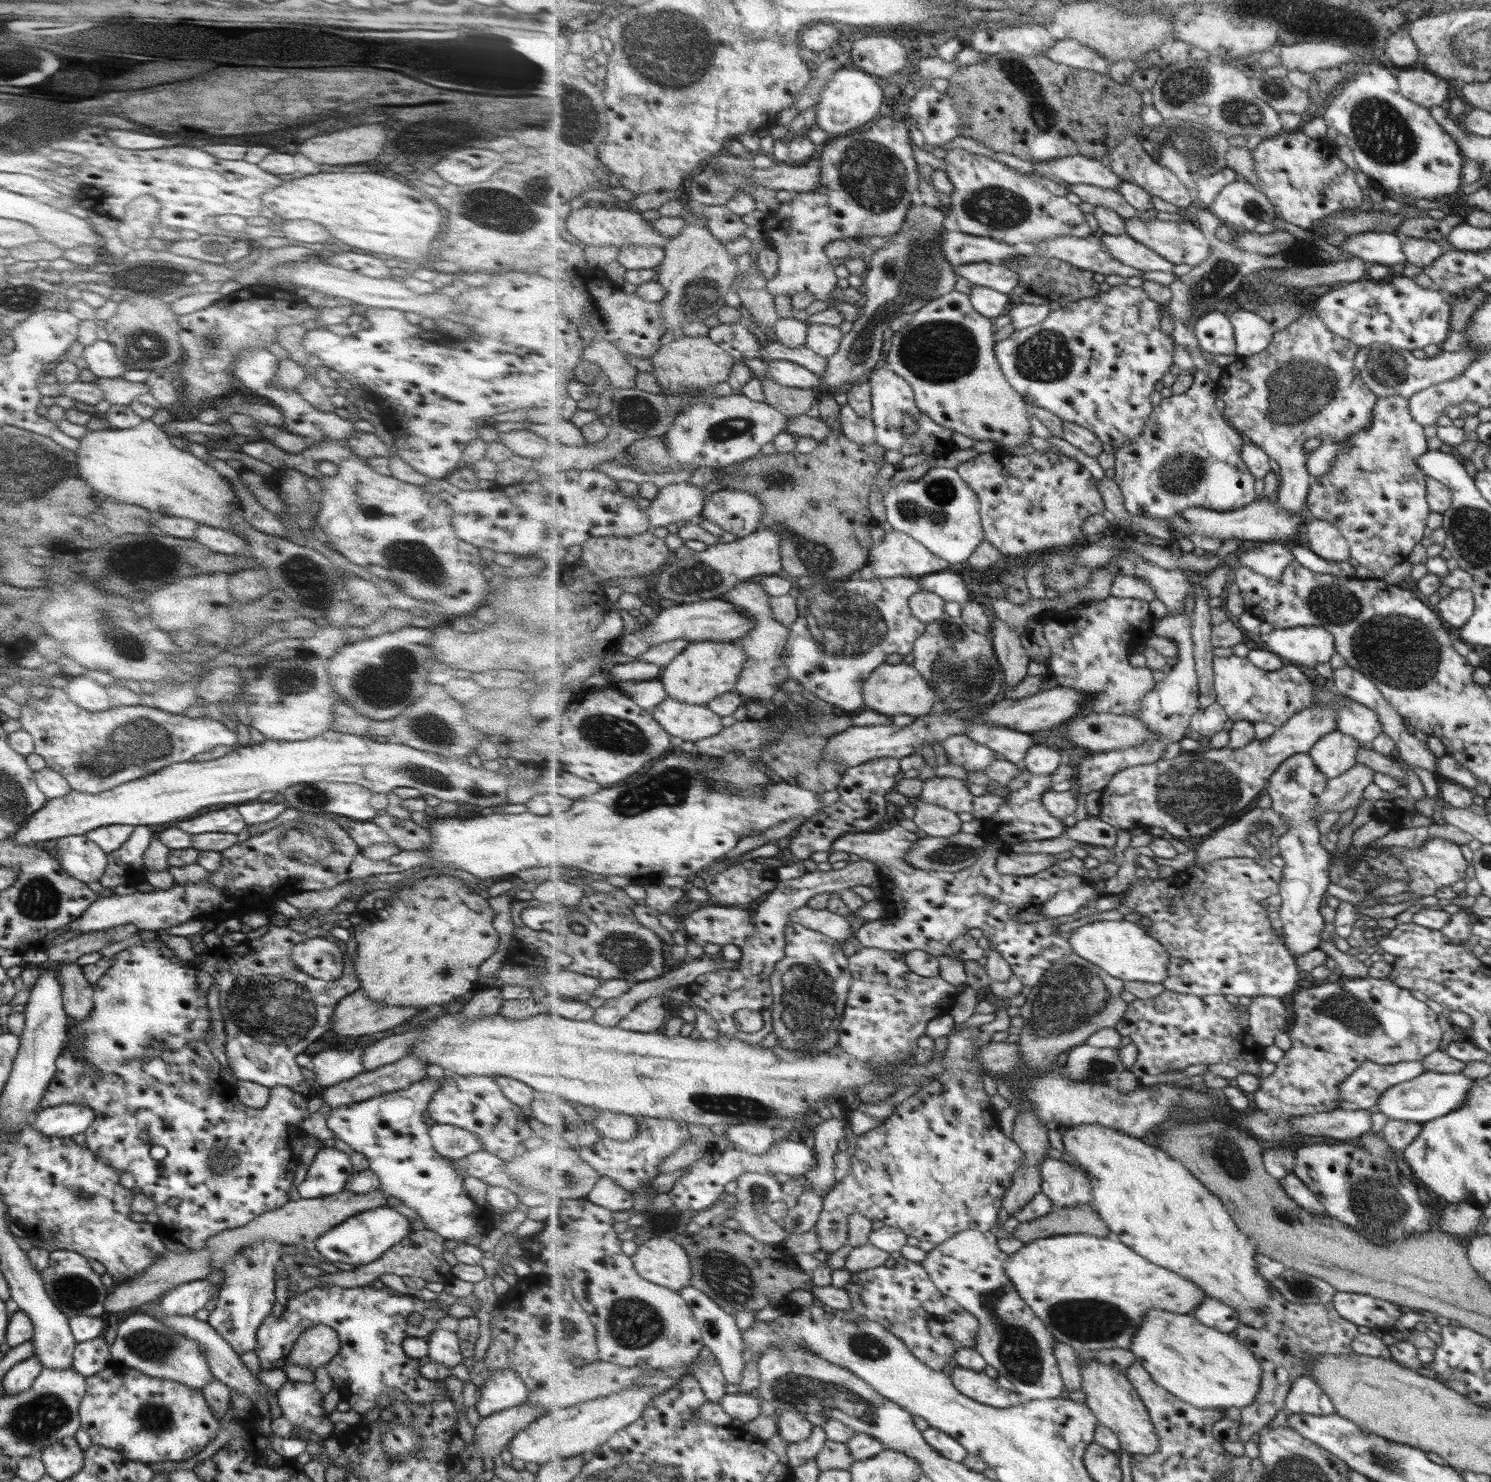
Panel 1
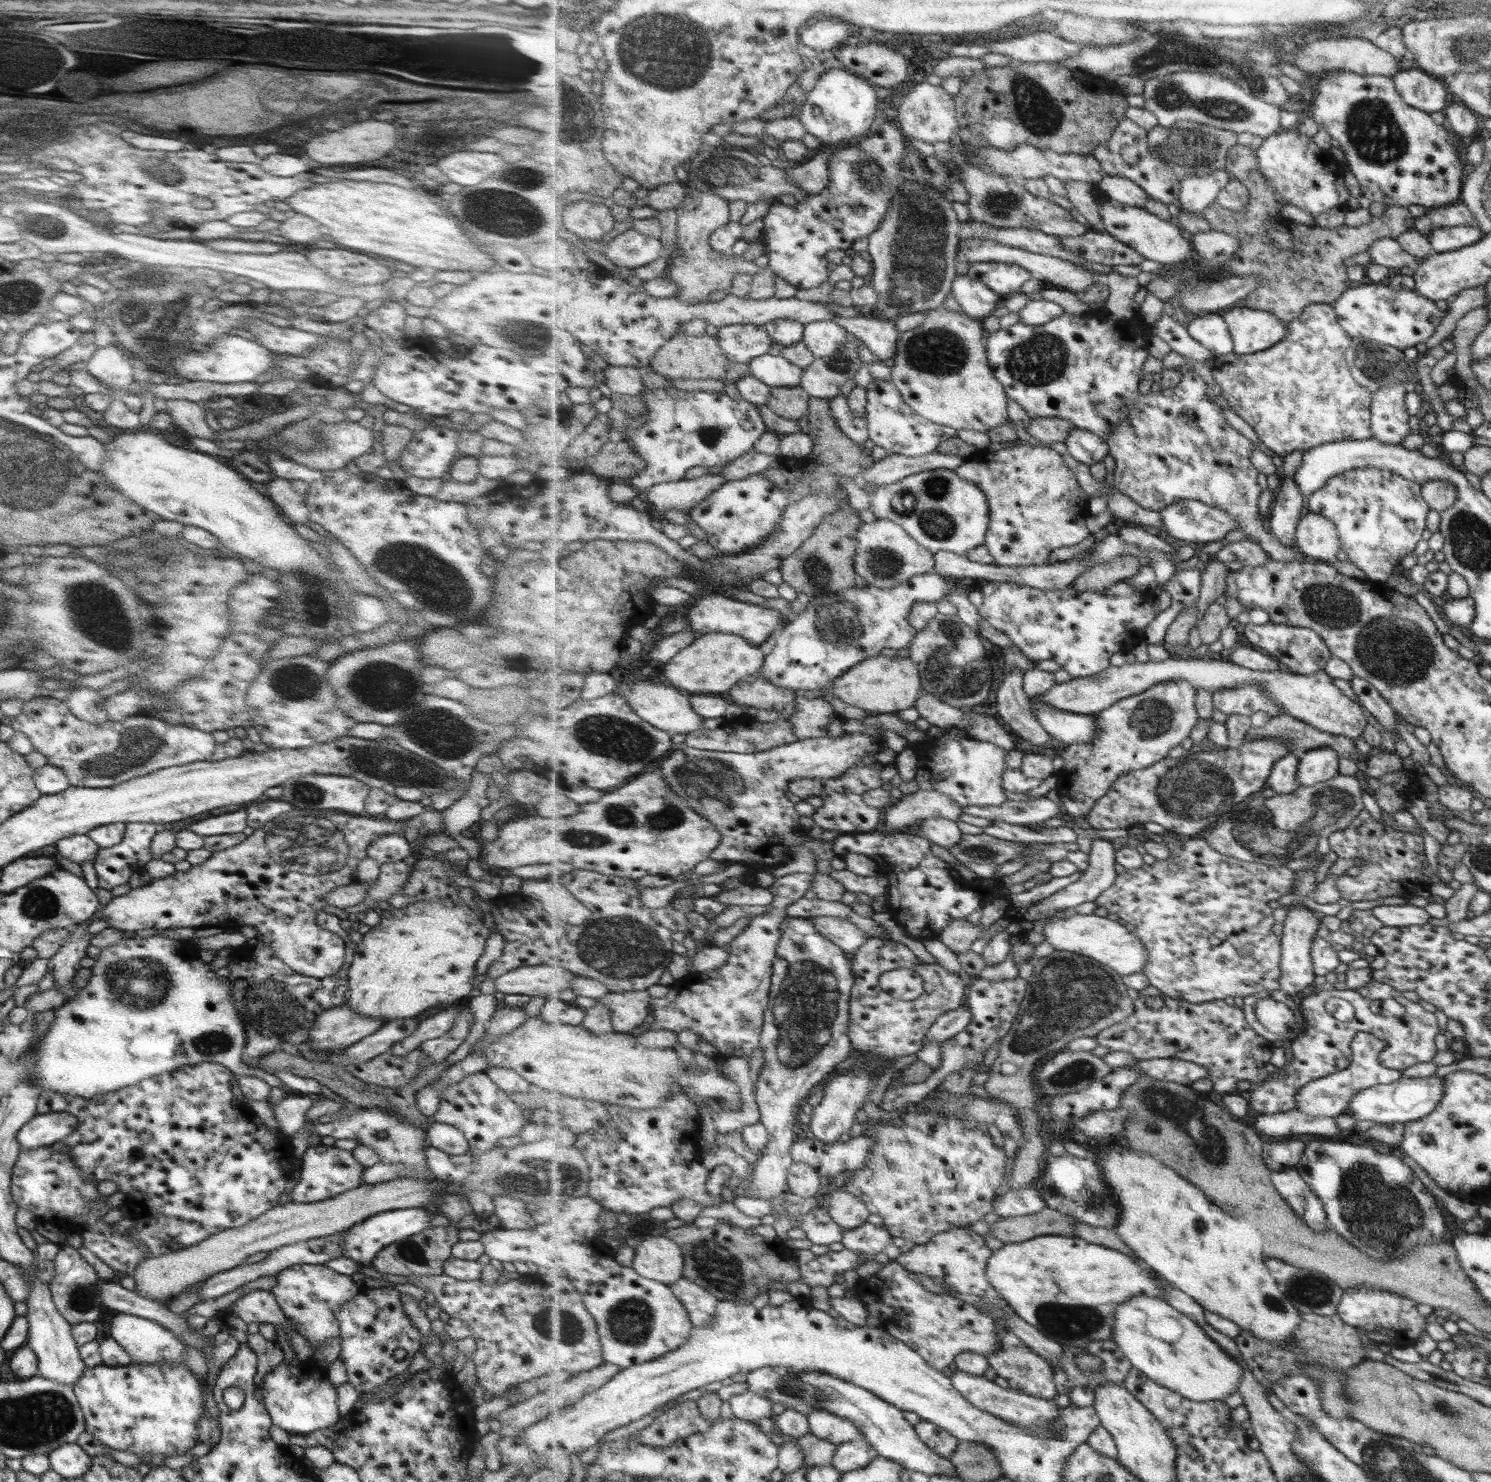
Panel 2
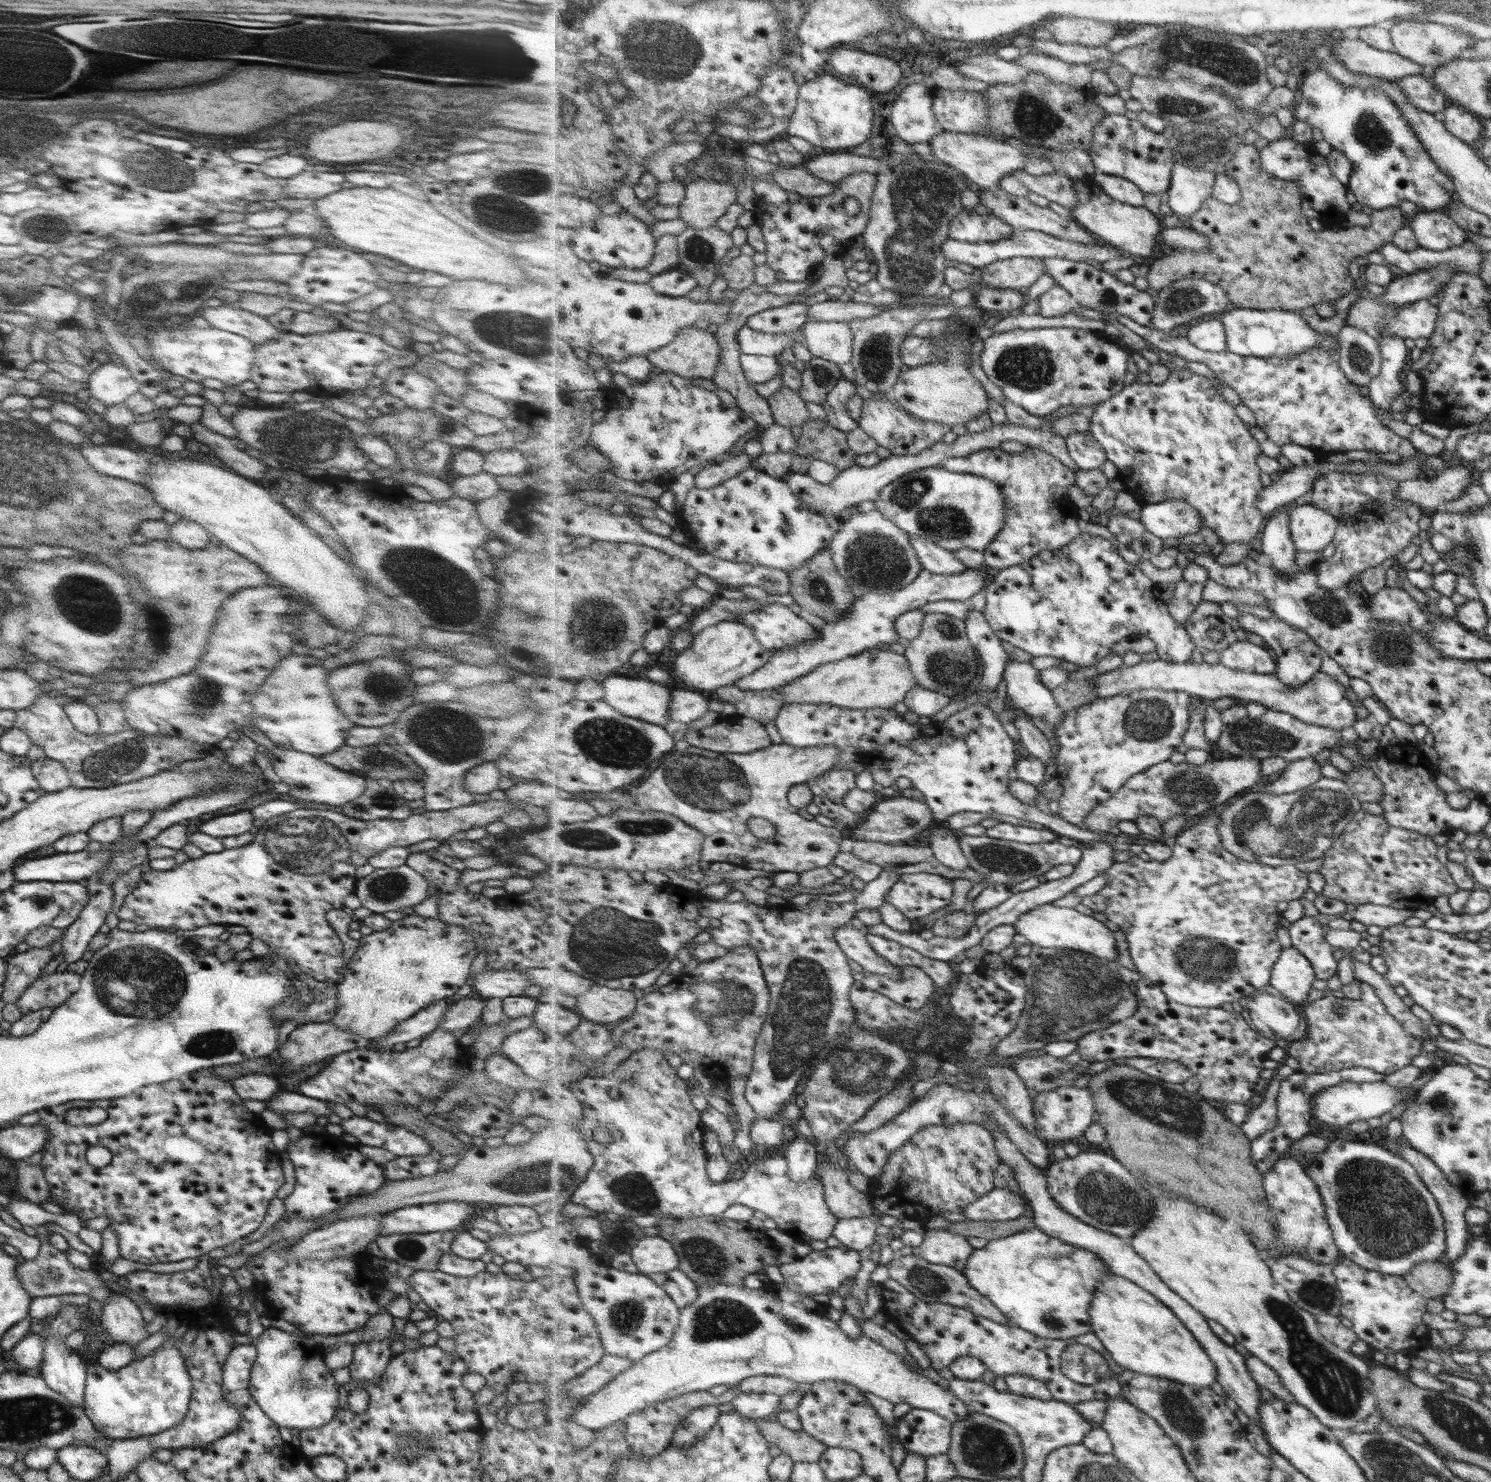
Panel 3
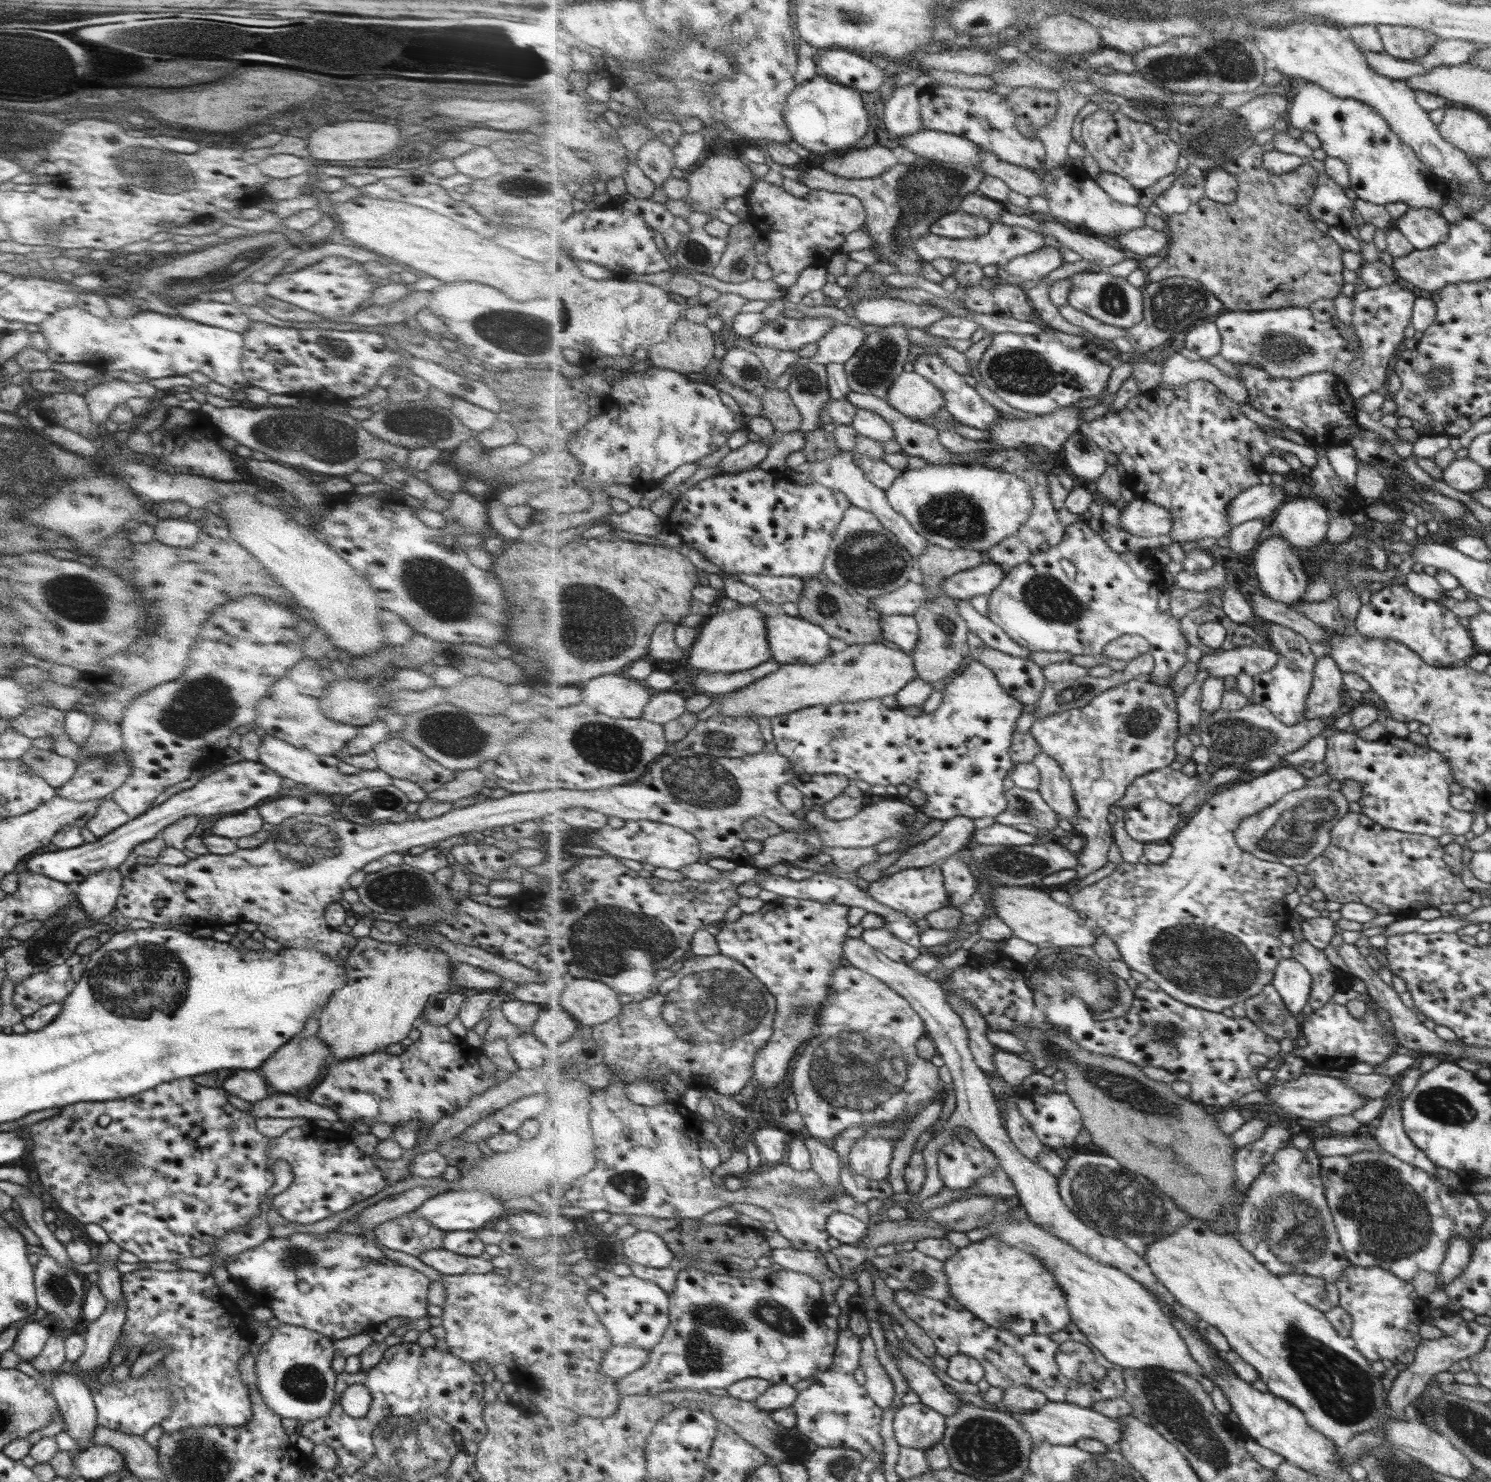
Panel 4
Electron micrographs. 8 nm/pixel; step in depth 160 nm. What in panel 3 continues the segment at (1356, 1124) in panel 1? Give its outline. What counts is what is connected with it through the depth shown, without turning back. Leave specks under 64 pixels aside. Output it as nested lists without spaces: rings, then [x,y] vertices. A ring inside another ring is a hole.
[[[1285,1064],[1279,1065],[1275,1070],[1273,1080],[1262,1095],[1263,1101],[1249,1114],[1247,1121],[1242,1125],[1243,1134],[1248,1136],[1250,1141],[1257,1140],[1277,1127],[1279,1083],[1293,1072]]]

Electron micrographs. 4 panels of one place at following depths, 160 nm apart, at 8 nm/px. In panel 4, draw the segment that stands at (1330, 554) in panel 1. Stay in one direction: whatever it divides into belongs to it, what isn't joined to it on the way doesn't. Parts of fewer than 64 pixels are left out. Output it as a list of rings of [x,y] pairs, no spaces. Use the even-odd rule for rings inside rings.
[[[1299,497],[1281,505],[1274,522],[1294,546],[1311,550],[1318,547],[1329,532],[1329,512],[1324,503]]]

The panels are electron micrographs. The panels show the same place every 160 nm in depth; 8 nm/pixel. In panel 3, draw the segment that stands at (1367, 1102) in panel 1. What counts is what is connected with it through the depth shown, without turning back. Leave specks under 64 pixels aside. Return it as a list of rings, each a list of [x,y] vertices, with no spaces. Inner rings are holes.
[[[1354,1066],[1327,1074],[1309,1074],[1302,1071],[1293,1072],[1292,1075],[1287,1076],[1286,1079],[1279,1083],[1277,1127],[1267,1132],[1264,1136],[1257,1138],[1257,1140],[1251,1141],[1251,1156],[1262,1175],[1273,1168],[1279,1159],[1285,1157],[1285,1154],[1288,1154],[1289,1148],[1297,1140],[1301,1140],[1301,1138],[1309,1135],[1309,1130],[1311,1130],[1309,1124],[1316,1119],[1313,1116],[1313,1112],[1311,1112],[1311,1109],[1313,1109],[1313,1097],[1317,1093],[1321,1093],[1321,1091],[1331,1086],[1337,1086],[1337,1084],[1341,1084],[1344,1081],[1357,1083],[1378,1082],[1381,1081],[1381,1075],[1373,1072],[1373,1070],[1369,1070],[1369,1068]]]

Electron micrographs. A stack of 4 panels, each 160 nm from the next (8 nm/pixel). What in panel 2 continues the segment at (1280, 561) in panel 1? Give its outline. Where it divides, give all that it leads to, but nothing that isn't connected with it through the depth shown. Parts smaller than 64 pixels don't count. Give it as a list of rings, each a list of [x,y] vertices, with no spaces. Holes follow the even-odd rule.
[[[1245,539],[1227,543],[1217,552],[1217,559],[1223,562],[1237,562],[1238,560],[1243,566],[1263,566],[1271,558],[1260,544]]]

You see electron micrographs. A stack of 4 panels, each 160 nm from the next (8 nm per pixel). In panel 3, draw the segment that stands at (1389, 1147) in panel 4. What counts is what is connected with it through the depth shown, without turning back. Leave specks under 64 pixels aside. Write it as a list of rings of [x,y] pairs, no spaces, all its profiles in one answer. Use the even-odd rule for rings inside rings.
[[[1403,1136],[1399,1137],[1398,1152],[1401,1159],[1405,1159],[1416,1172],[1416,1175],[1421,1179],[1421,1182],[1426,1186],[1426,1189],[1430,1192],[1430,1195],[1436,1200],[1439,1213],[1442,1217],[1442,1224],[1444,1227],[1444,1261],[1447,1264],[1451,1264],[1464,1250],[1466,1242],[1470,1238],[1468,1232],[1468,1225],[1464,1220],[1464,1212],[1470,1207],[1467,1203],[1467,1199],[1461,1195],[1461,1191],[1448,1183],[1448,1180],[1443,1173],[1431,1162],[1425,1155],[1417,1153],[1417,1150],[1409,1147],[1407,1141]]]

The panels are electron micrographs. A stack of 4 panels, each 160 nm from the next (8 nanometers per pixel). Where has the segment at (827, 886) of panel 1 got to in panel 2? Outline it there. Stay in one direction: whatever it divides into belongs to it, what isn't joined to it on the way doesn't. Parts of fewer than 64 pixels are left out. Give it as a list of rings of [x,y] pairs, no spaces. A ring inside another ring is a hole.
[[[789,874],[774,880],[768,890],[773,894],[772,909],[753,917],[743,934],[731,942],[729,960],[725,966],[704,973],[688,973],[670,986],[664,997],[653,998],[650,1011],[654,1021],[648,1030],[667,1029],[681,1032],[691,1029],[699,1039],[712,1043],[720,1053],[713,1061],[720,1064],[733,1056],[751,1056],[760,1046],[765,1013],[770,1005],[773,963],[777,958],[782,935],[781,923],[789,916],[788,909],[812,890],[813,875]]]

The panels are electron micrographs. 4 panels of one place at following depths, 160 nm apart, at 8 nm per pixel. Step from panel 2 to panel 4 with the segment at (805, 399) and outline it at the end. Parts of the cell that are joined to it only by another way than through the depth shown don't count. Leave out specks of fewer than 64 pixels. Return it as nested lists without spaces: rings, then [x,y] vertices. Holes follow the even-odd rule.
[[[769,389],[761,397],[764,416],[767,417],[779,435],[800,430],[804,416],[795,406],[787,389]]]

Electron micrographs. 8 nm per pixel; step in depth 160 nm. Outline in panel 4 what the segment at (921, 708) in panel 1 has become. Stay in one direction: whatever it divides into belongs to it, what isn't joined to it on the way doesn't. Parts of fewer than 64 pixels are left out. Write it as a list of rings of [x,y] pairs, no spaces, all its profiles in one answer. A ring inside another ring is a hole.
[[[881,643],[857,644],[849,645],[844,651],[833,654],[823,664],[784,664],[773,675],[761,678],[757,683],[712,698],[721,704],[719,714],[733,718],[753,716],[773,719],[817,705],[896,696],[914,679],[918,679],[914,659],[904,650],[894,650]]]

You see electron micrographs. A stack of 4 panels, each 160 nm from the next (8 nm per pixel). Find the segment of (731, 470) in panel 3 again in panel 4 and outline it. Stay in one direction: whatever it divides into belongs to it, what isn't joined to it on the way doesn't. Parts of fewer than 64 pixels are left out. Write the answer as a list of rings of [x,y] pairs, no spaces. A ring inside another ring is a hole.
[[[763,440],[749,441],[743,448],[731,450],[720,461],[719,467],[722,472],[717,474],[729,474],[748,470],[751,466],[759,465],[769,454],[769,447]]]

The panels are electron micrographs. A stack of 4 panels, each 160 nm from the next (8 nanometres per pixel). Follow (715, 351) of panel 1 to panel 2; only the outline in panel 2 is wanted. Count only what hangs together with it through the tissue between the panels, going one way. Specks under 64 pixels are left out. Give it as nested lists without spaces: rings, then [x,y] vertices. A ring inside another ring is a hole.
[[[681,332],[667,340],[666,345],[658,350],[657,356],[652,358],[650,362],[649,369],[669,379],[696,378],[697,380],[705,380],[711,378],[723,380],[727,374],[729,361],[715,336],[706,334],[685,336]]]

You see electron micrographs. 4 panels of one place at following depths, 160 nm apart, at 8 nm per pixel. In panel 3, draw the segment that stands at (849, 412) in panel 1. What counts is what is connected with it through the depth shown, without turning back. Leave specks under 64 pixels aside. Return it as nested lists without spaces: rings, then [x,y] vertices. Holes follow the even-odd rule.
[[[839,377],[836,388],[832,390],[823,404],[826,411],[826,420],[839,430],[845,431],[848,435],[852,430],[859,427],[859,423],[848,412],[847,402],[851,397],[857,395],[857,388],[849,380]]]

